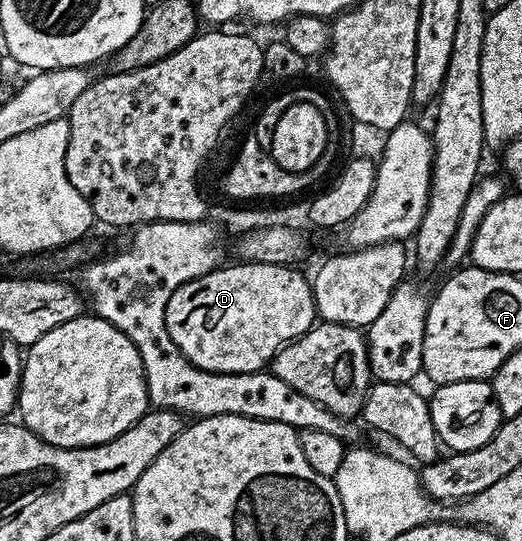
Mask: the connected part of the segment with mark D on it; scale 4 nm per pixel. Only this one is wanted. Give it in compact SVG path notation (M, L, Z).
M234 262L226 268L220 266L214 268L209 274L205 274L201 278L193 278L189 282L185 282L178 290L169 298L169 306L165 310L165 326L169 330L169 338L173 338L173 342L177 342L177 350L181 350L181 354L185 354L185 358L189 358L189 362L193 362L193 366L197 366L206 372L216 372L217 374L249 374L250 372L264 371L270 365L271 360L283 347L289 342L293 342L298 336L303 336L309 329L314 328L317 323L317 313L315 310L315 293L313 284L310 279L307 280L298 272L299 268L288 266L285 264L258 264L248 262Z

